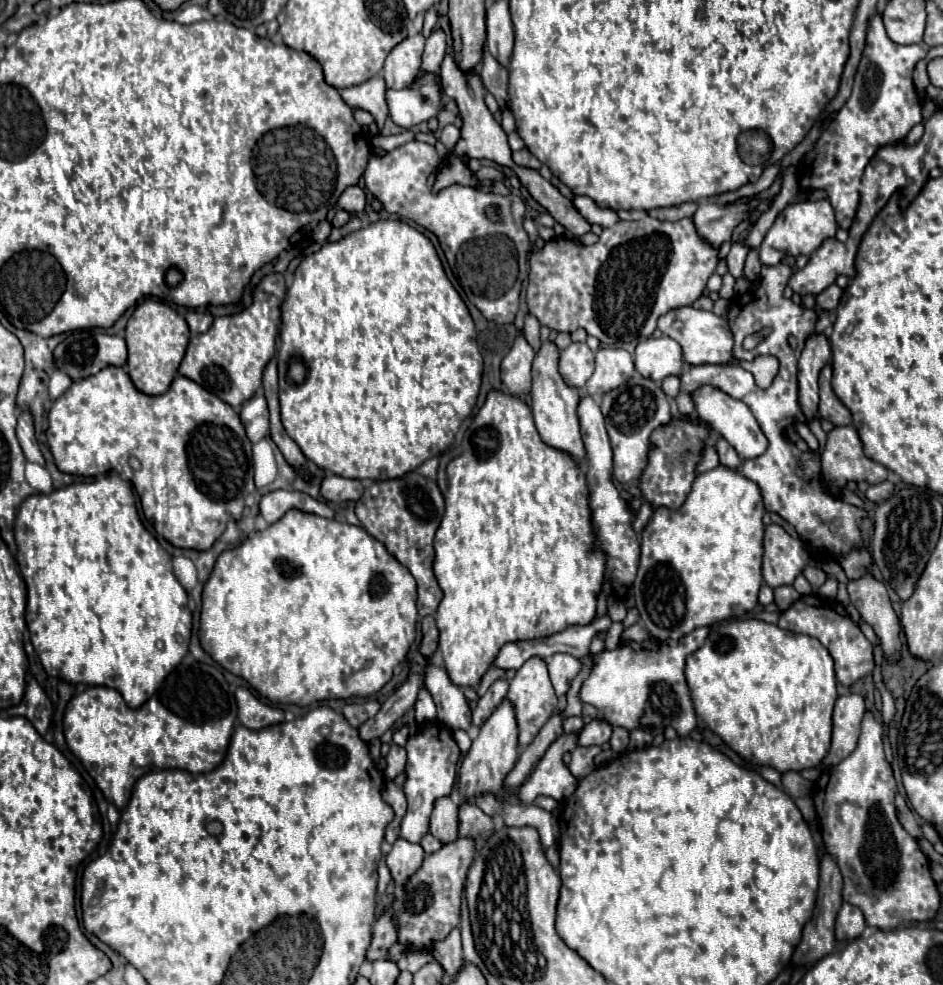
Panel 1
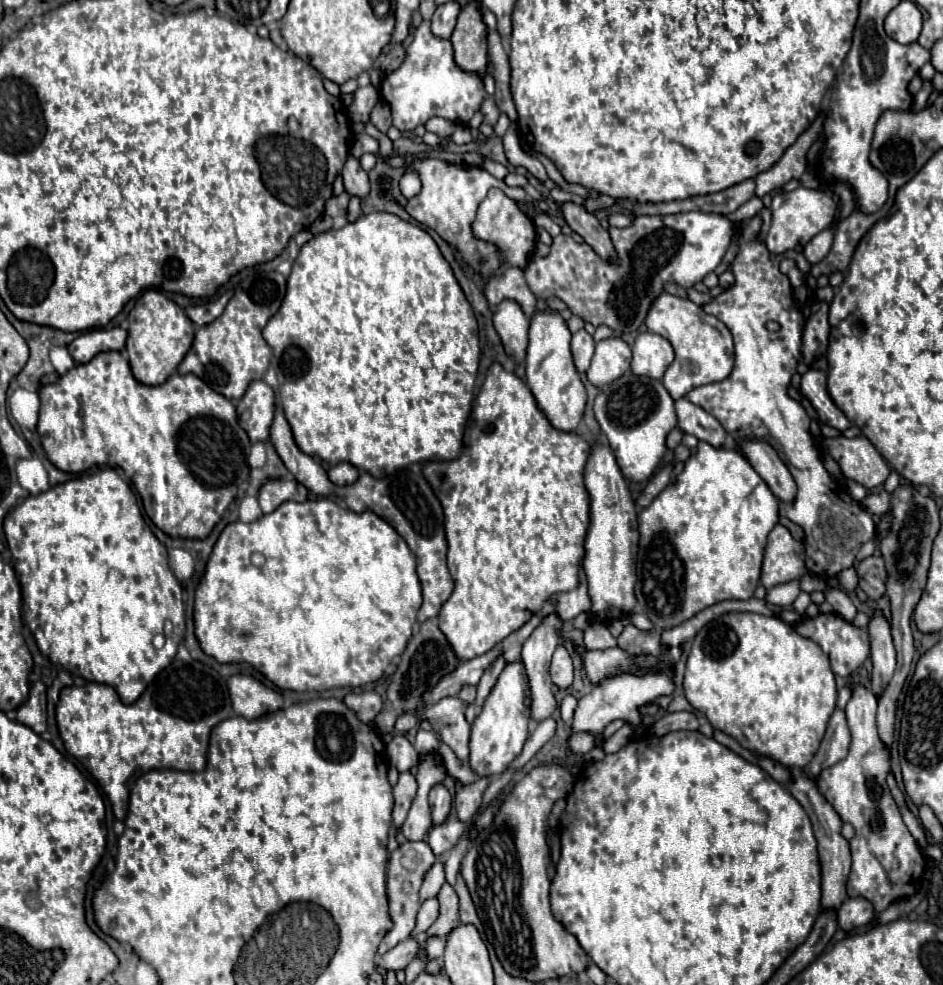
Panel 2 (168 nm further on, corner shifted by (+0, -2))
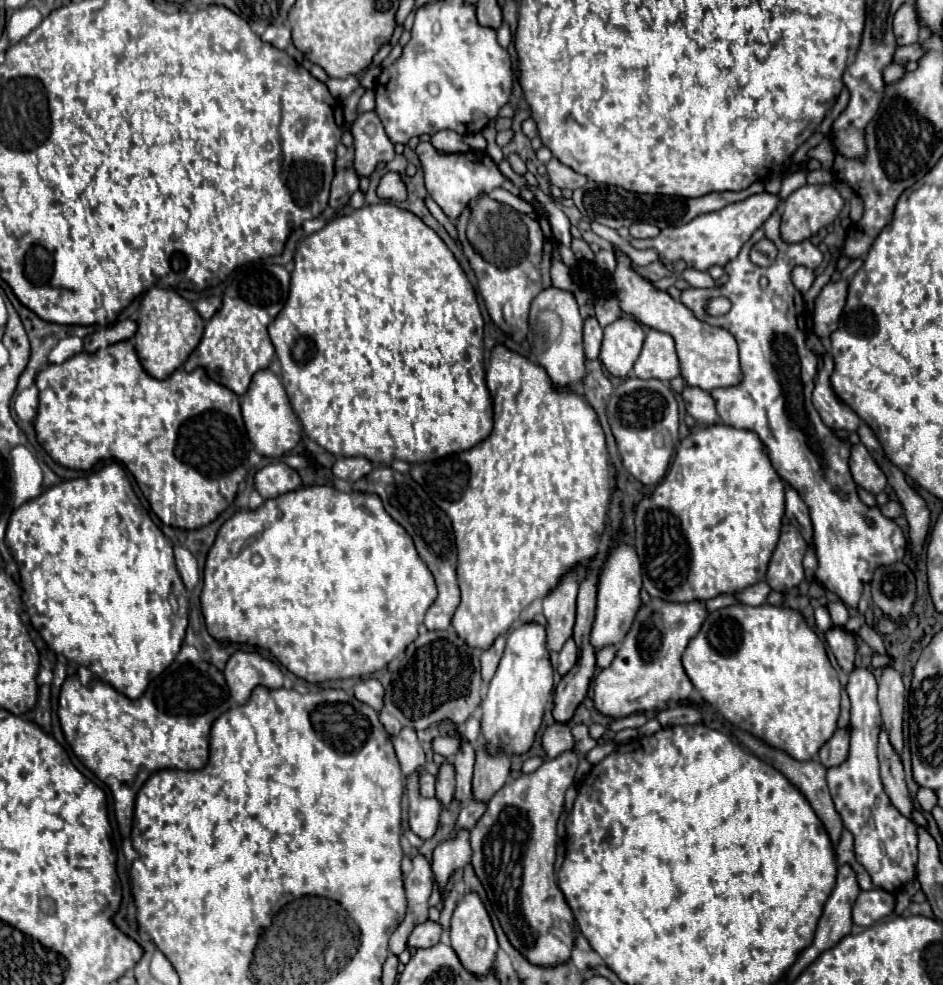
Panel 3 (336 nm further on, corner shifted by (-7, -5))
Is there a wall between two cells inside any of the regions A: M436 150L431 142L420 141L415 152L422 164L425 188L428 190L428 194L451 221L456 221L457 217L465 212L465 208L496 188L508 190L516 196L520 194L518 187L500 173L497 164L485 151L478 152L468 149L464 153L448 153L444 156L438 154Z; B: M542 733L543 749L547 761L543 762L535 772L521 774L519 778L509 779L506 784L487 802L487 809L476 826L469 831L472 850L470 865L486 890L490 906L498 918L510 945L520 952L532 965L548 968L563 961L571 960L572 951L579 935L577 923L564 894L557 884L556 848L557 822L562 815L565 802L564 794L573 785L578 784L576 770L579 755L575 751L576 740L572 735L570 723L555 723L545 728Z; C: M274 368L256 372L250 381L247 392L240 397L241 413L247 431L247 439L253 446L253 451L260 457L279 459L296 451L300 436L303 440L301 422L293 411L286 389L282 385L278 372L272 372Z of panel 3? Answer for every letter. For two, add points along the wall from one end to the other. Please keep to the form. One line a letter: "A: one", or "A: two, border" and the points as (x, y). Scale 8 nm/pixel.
A: one
B: two, border (574, 750), (568, 749), (554, 757), (547, 758)
C: one

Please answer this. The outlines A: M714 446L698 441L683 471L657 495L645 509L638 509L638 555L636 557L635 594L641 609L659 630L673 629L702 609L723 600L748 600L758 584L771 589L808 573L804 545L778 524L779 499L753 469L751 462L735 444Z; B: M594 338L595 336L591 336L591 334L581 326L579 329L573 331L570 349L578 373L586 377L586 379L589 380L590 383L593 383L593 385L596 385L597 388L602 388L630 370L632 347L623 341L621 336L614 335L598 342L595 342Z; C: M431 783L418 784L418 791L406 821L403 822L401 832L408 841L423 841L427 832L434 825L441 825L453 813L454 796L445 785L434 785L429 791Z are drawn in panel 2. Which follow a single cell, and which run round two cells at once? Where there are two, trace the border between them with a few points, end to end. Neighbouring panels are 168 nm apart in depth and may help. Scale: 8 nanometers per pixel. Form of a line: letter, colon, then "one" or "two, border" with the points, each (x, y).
A: two, border (777, 523), (768, 532), (763, 549), (759, 576), (760, 583)
B: two, border (595, 342), (593, 353), (584, 375)
C: two, border (429, 791), (427, 802), (433, 823)

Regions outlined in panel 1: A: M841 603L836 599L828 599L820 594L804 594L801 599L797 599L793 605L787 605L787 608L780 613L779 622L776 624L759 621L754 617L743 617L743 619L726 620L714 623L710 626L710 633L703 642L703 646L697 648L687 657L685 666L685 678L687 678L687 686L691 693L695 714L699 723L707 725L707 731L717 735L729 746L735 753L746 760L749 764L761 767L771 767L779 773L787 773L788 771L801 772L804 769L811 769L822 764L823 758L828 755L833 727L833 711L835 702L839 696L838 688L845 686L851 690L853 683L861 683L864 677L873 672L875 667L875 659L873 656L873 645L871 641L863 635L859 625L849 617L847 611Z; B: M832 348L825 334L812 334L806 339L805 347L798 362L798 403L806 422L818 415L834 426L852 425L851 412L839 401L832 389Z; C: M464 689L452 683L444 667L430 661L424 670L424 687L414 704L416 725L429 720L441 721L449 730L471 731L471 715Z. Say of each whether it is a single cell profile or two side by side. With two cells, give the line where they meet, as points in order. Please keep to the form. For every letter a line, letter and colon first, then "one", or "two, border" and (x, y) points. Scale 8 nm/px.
A: two, border (776, 625), (792, 632), (814, 636), (830, 655), (833, 662), (834, 677), (839, 686)
B: two, border (830, 361), (818, 372), (818, 414)
C: two, border (423, 687), (434, 702), (437, 719)

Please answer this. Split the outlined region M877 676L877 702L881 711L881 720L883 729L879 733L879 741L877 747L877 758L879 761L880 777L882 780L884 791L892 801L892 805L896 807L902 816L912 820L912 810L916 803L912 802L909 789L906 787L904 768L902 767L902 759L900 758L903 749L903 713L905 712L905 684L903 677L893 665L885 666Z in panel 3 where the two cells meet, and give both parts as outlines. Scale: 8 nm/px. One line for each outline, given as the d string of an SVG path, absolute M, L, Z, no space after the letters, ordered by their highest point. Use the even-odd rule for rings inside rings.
M893 665L885 666L877 676L877 702L881 711L883 730L888 731L889 740L896 752L903 749L903 713L905 712L905 684L903 677Z
M881 729L877 747L880 777L884 791L902 816L912 820L912 810L916 803L912 802L909 789L906 787L901 753L894 750L889 740L888 731Z

